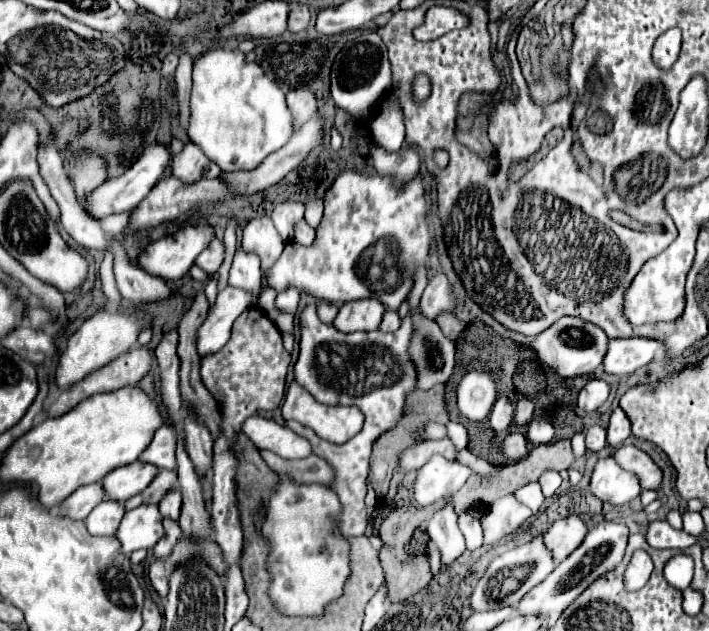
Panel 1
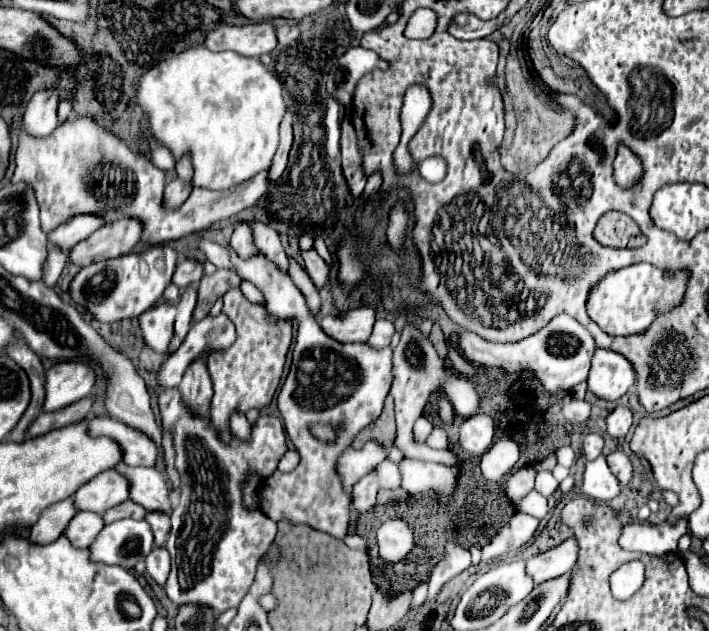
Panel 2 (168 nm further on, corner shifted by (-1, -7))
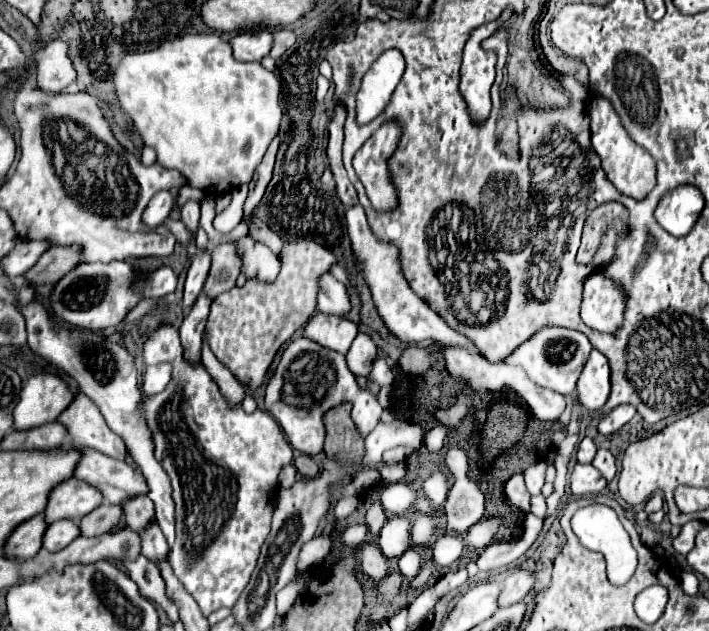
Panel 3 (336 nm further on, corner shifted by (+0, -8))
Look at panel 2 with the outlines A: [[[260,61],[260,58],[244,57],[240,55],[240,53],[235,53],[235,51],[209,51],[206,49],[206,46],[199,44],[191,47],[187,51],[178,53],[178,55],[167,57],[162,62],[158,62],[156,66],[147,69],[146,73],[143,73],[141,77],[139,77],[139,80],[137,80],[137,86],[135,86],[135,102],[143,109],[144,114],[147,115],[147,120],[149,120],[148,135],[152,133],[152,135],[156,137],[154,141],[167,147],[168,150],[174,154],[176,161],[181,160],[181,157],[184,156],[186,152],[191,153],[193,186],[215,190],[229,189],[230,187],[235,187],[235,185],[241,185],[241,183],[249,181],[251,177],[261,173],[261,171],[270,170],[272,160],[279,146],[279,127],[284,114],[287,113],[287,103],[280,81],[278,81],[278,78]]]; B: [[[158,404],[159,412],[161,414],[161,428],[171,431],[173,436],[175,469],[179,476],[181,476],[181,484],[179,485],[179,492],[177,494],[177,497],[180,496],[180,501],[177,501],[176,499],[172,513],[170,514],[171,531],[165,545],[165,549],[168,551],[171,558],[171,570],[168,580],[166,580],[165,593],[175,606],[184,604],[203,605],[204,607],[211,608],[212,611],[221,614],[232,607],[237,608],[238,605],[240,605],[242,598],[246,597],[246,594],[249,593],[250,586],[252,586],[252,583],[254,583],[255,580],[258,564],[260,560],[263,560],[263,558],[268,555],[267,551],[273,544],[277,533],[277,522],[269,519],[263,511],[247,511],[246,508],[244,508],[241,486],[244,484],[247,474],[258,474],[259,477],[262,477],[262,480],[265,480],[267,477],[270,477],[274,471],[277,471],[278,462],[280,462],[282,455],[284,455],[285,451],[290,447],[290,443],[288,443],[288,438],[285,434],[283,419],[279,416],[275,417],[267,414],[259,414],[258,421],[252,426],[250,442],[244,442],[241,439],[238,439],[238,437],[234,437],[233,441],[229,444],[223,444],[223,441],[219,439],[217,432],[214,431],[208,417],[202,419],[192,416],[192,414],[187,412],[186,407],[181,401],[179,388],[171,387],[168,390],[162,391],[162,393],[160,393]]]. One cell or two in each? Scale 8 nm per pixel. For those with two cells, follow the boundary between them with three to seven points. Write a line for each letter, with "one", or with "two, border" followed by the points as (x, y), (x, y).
A: one
B: one

